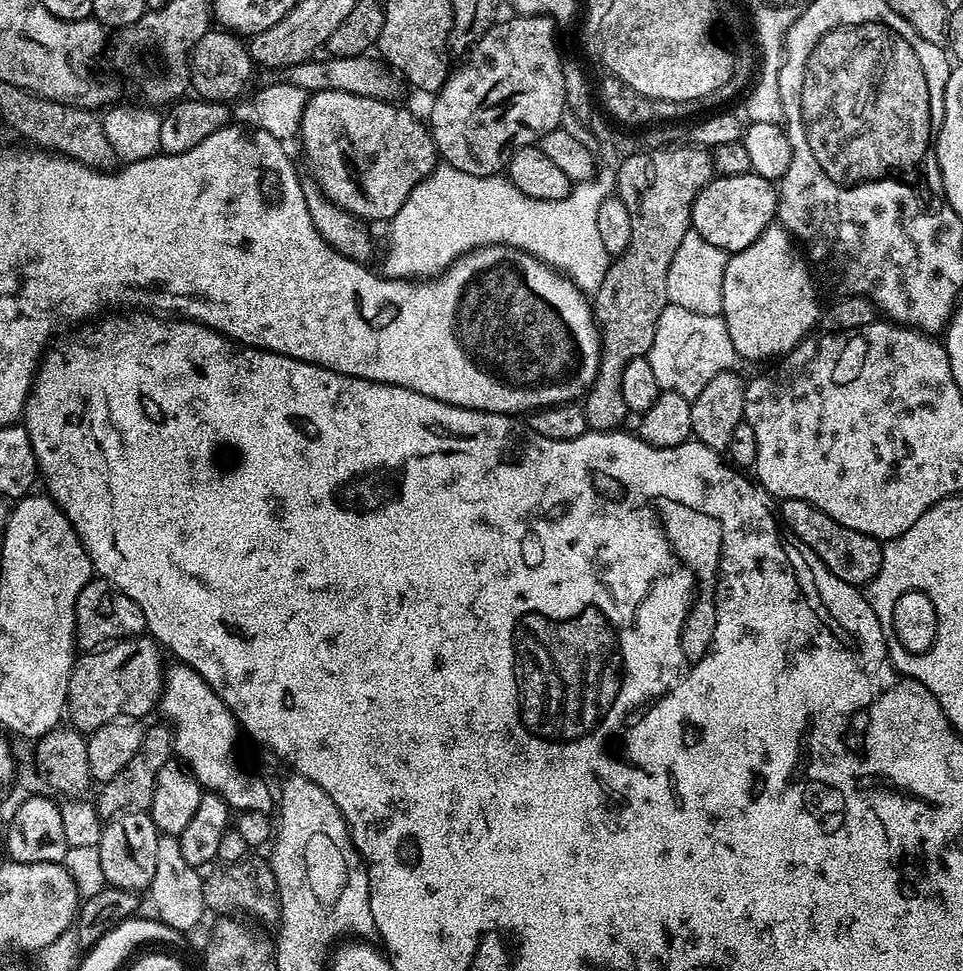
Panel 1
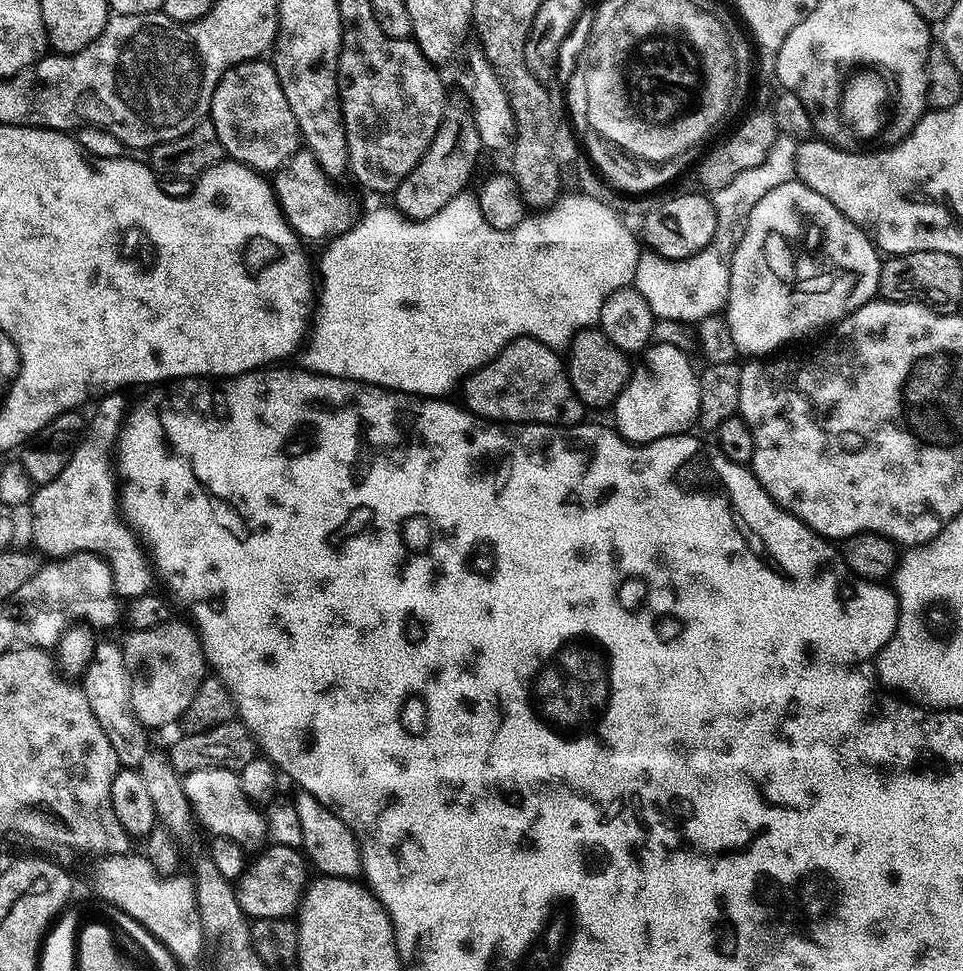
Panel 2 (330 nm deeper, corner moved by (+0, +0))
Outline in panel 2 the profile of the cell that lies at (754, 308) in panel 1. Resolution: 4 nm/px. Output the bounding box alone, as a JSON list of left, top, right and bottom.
[724,178,881,358]

